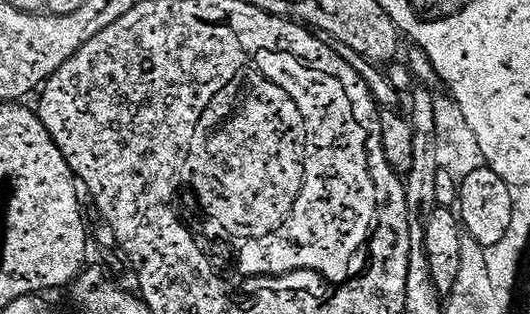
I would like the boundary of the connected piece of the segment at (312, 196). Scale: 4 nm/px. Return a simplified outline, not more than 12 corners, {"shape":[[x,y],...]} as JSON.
{"shape":[[328,85],[304,107],[313,158],[289,218],[242,241],[249,278],[333,282],[379,207],[368,136]]}

